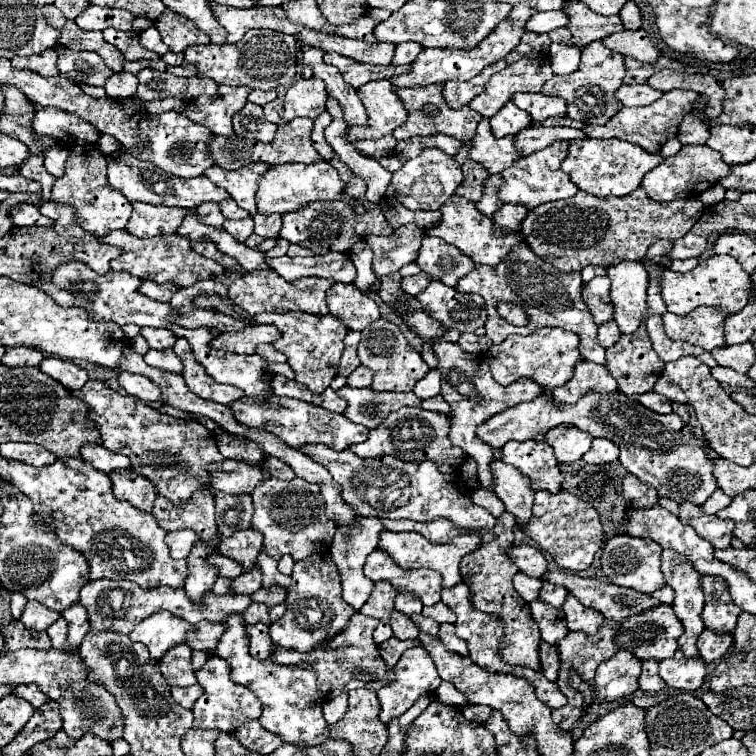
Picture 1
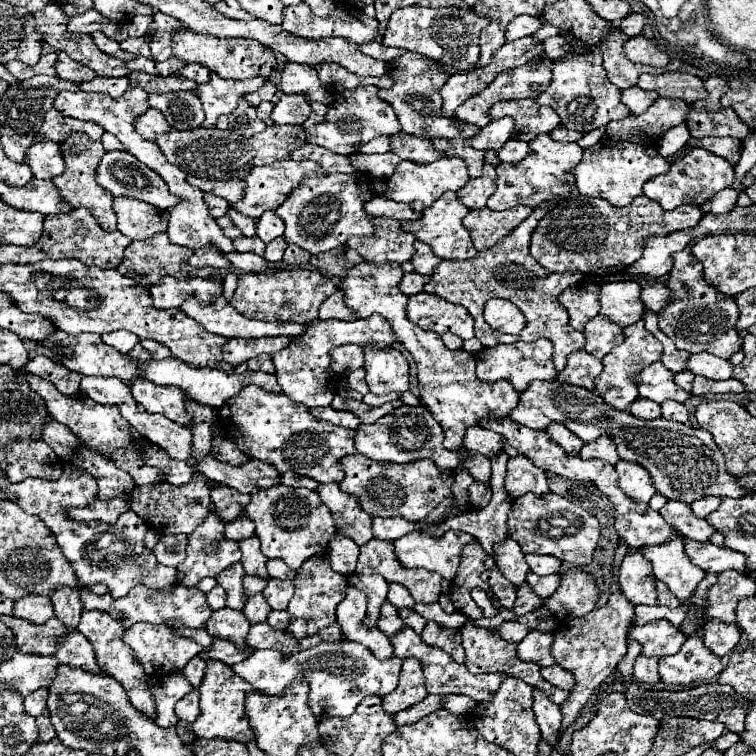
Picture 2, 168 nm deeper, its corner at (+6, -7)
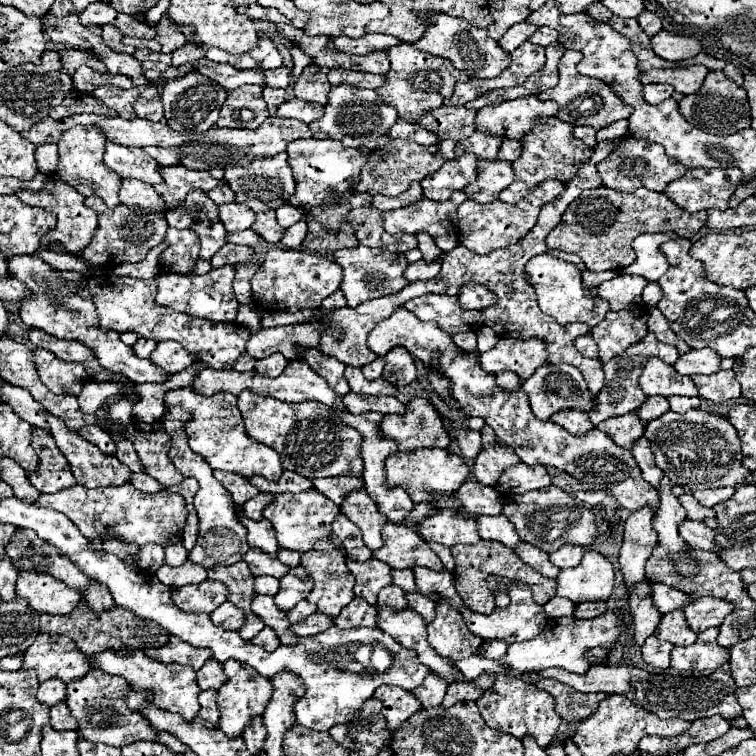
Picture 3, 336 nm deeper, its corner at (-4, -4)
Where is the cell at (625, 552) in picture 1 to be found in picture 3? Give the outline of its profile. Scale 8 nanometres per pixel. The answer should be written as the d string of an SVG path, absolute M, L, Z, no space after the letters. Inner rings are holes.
M649 582L649 586L651 586L651 600L653 600L653 604L657 606L657 610L661 614L677 610L679 606L683 606L683 604L689 602L689 598L681 590L667 588L667 586L657 584L657 582Z

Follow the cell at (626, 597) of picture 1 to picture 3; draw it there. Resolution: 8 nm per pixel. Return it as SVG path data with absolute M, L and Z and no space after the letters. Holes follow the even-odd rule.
M699 598L693 600L685 606L681 606L679 610L685 612L687 624L693 632L703 632L711 626L719 626L723 622L723 618L733 610L731 604L727 604L725 600L715 600L715 598Z

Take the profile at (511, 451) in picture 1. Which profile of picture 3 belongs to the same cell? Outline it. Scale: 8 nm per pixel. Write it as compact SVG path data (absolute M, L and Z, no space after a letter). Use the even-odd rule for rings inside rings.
M519 462L517 466L507 468L507 472L503 472L497 490L503 496L511 496L511 494L525 494L531 490L545 490L549 486L551 478L545 466L529 466Z

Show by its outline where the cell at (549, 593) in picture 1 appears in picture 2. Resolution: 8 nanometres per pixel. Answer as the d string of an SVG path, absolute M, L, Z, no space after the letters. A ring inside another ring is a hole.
M533 571L527 573L527 583L533 587L533 591L537 591L537 595L541 599L547 599L549 595L553 595L553 591L559 587L559 575L547 575L547 577L541 577L541 575L535 575Z

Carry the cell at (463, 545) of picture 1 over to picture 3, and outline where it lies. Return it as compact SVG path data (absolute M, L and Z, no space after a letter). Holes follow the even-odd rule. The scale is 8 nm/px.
M451 510L439 512L419 524L419 536L425 542L437 542L447 548L453 548L455 544L475 544L481 540L477 532L477 522L461 518Z

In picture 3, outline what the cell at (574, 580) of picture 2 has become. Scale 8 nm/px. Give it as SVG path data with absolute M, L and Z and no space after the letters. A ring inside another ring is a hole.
M593 550L583 554L583 560L581 560L579 566L561 570L559 580L557 580L557 596L569 598L575 604L581 604L581 602L607 602L611 592L613 592L613 566L605 556L601 556L599 552L593 552Z

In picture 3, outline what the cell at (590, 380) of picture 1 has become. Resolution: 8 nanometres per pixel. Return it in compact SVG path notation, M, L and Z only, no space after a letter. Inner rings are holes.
M585 334L585 336L579 336L577 340L575 340L575 346L577 346L577 350L583 354L583 356L587 356L587 358L597 358L597 344L595 344L595 340L591 338L591 334Z

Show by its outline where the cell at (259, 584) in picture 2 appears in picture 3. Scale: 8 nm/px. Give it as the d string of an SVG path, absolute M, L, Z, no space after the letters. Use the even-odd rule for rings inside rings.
M249 550L249 554L243 560L249 566L253 566L253 576L269 574L269 576L275 576L275 578L283 578L289 572L289 568L285 564L281 564L277 558L263 556L261 552L255 552L255 550Z

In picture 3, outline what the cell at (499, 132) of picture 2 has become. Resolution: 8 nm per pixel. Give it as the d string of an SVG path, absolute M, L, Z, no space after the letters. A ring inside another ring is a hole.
M475 132L475 134L471 134L469 138L457 142L455 154L461 156L461 154L465 154L465 152L473 152L473 154L477 154L479 158L495 160L495 158L497 158L497 152L499 152L499 148L501 148L503 138L505 138L505 136L499 136L499 134Z

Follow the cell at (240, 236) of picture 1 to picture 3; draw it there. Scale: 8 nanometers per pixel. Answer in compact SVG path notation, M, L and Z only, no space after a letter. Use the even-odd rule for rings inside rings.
M233 202L233 204L219 206L219 218L227 232L239 232L239 230L251 228L251 224L255 220L255 212L239 202Z

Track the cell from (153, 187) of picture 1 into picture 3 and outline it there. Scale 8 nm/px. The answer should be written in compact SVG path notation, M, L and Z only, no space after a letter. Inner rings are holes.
M107 142L105 166L117 172L123 180L141 180L145 184L161 184L163 176L159 164L151 156L143 154L143 148L131 148L115 142Z

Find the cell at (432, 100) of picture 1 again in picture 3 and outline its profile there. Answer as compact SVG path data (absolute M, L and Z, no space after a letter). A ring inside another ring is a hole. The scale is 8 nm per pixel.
M401 42L395 48L389 48L387 52L391 70L387 72L387 84L381 86L377 92L385 100L385 104L395 106L399 116L411 124L417 124L429 110L443 106L443 100L447 92L455 86L455 82L467 78L449 60L431 56L427 52L419 52L407 42Z

